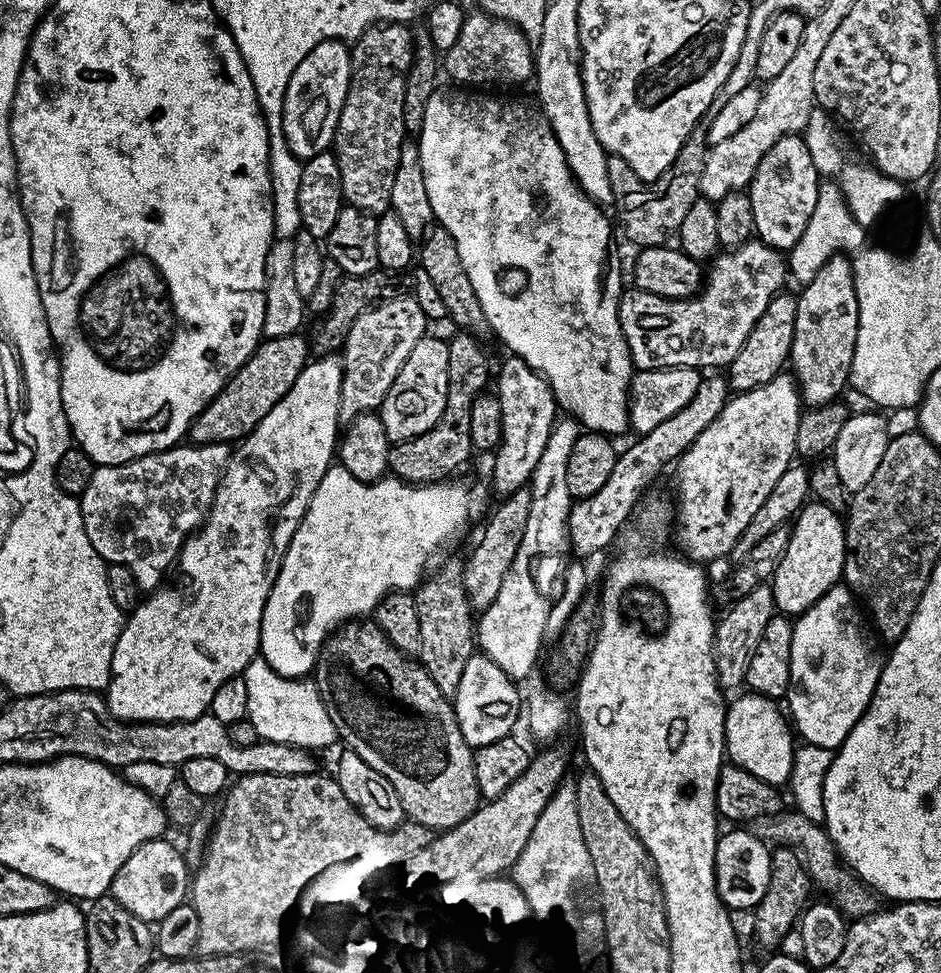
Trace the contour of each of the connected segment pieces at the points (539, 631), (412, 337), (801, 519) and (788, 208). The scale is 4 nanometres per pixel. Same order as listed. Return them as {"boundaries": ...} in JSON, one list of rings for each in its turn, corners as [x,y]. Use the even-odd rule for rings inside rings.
{"boundaries":[[[[560,418],[553,424],[546,450],[542,450],[542,458],[538,458],[538,466],[532,472],[529,520],[522,534],[521,545],[506,572],[498,596],[488,608],[483,609],[476,624],[479,649],[518,682],[533,670],[542,640],[547,635],[545,626],[551,601],[539,590],[535,576],[540,560],[556,553],[568,538],[568,518],[574,498],[570,494],[570,486],[566,486],[566,462],[570,462],[570,450],[574,450],[574,442],[580,435],[582,428],[575,419]]],[[[408,294],[397,300],[385,299],[369,307],[350,326],[350,334],[344,340],[340,365],[342,366],[342,390],[340,391],[340,419],[347,422],[359,412],[376,412],[386,398],[402,362],[410,358],[410,350],[429,331],[430,322],[422,314],[422,306]]],[[[819,502],[805,503],[790,524],[788,545],[772,575],[770,587],[774,594],[776,612],[795,618],[814,606],[826,590],[841,583],[844,575],[845,521],[841,513]]],[[[803,135],[778,138],[762,162],[758,162],[752,183],[746,189],[754,210],[755,235],[772,248],[791,250],[798,238],[802,238],[802,230],[806,230],[806,222],[810,222],[810,214],[814,214],[821,183],[822,177],[814,166],[814,158],[810,158]]]]}

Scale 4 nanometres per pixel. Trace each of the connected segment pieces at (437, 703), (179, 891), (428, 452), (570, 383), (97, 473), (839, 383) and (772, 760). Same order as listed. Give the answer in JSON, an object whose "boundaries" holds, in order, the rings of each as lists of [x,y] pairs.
{"boundaries":[[[[357,618],[348,621],[347,624],[341,624],[324,641],[324,645],[320,647],[320,656],[316,660],[314,683],[320,692],[321,700],[325,704],[326,710],[329,711],[331,722],[334,722],[337,737],[341,741],[344,739],[348,743],[345,745],[347,745],[351,752],[358,754],[358,758],[362,758],[362,762],[374,766],[374,770],[378,770],[378,774],[382,774],[392,783],[398,798],[402,802],[404,811],[411,821],[422,824],[430,830],[447,830],[458,826],[466,818],[470,818],[470,814],[474,814],[476,809],[480,807],[482,797],[478,790],[478,778],[474,774],[474,750],[468,745],[466,738],[462,738],[462,730],[458,726],[458,718],[456,717],[453,701],[449,697],[444,696],[442,690],[438,690],[438,686],[434,684],[434,678],[430,678],[430,674],[424,669],[423,664],[398,651],[388,641],[386,634],[380,629],[379,625],[371,619]]],[[[168,838],[151,840],[138,846],[122,862],[118,874],[114,874],[110,894],[130,914],[149,922],[159,922],[174,910],[174,906],[185,903],[190,892],[190,866],[183,851],[179,852]]],[[[457,331],[455,335],[456,337],[448,340],[448,397],[438,422],[434,422],[434,426],[430,426],[430,430],[426,430],[414,438],[395,441],[388,449],[388,472],[404,481],[405,484],[435,484],[449,479],[455,468],[462,467],[471,456],[474,456],[474,449],[470,442],[470,406],[474,406],[477,398],[487,389],[484,388],[487,384],[489,387],[488,356],[484,353],[483,346],[480,345],[483,343],[472,333]]],[[[438,86],[434,90],[434,94],[430,94],[430,102],[426,102],[425,122],[422,125],[422,130],[418,135],[418,143],[420,146],[420,157],[422,158],[422,174],[426,174],[426,194],[430,194],[430,206],[432,207],[432,215],[438,221],[439,227],[447,230],[454,238],[454,242],[458,246],[458,254],[462,254],[462,266],[466,266],[466,278],[470,278],[470,286],[474,286],[474,294],[478,294],[478,304],[482,306],[482,310],[488,319],[488,327],[502,343],[508,347],[507,351],[514,356],[520,356],[523,360],[535,370],[540,373],[548,385],[552,388],[553,394],[556,396],[557,405],[561,409],[564,408],[569,417],[575,418],[587,431],[599,432],[607,434],[609,437],[616,438],[619,432],[628,432],[630,428],[630,421],[628,418],[628,401],[630,399],[630,389],[632,386],[632,378],[634,375],[634,365],[632,363],[632,355],[626,346],[626,338],[622,334],[622,326],[618,318],[618,306],[620,305],[620,293],[622,285],[620,285],[620,260],[616,256],[611,256],[608,251],[612,248],[612,224],[604,217],[605,209],[596,201],[590,199],[585,192],[580,189],[580,185],[576,183],[576,179],[572,177],[570,166],[566,162],[566,154],[562,154],[562,146],[558,146],[558,138],[552,132],[552,128],[548,125],[547,120],[535,107],[524,109],[522,105],[515,104],[512,100],[495,100],[492,96],[475,96],[475,91],[465,90],[460,86],[448,86],[452,88],[444,88]]],[[[181,442],[175,448],[167,448],[165,452],[151,452],[137,460],[131,460],[125,464],[106,464],[97,467],[90,478],[90,486],[80,495],[80,509],[82,510],[82,522],[86,526],[86,538],[90,538],[90,546],[98,550],[98,554],[108,564],[126,566],[130,574],[134,574],[134,582],[140,587],[141,593],[147,594],[155,592],[157,588],[165,583],[164,575],[168,572],[168,567],[177,563],[180,547],[185,540],[204,523],[204,517],[208,514],[208,507],[212,504],[212,496],[216,493],[216,483],[220,480],[220,473],[224,470],[224,465],[228,463],[230,448],[227,444],[194,444],[191,442]]],[[[847,255],[831,256],[814,274],[809,284],[803,285],[796,296],[798,314],[794,318],[794,342],[790,357],[790,372],[799,390],[800,399],[808,408],[831,404],[836,396],[850,384],[854,346],[858,342],[858,294],[854,290],[852,262]]],[[[751,690],[745,693],[745,696],[738,697],[733,704],[731,701],[724,713],[724,743],[727,759],[742,770],[750,770],[754,778],[762,778],[767,784],[779,785],[780,780],[787,781],[792,774],[793,729],[785,713],[783,711],[780,713],[776,709],[777,701],[773,697],[760,696]]]]}

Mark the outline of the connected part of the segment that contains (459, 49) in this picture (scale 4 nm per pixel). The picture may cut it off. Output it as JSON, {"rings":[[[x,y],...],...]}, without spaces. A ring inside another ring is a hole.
{"rings":[[[483,10],[469,11],[464,17],[462,32],[458,34],[458,42],[443,53],[442,68],[448,71],[449,81],[460,86],[476,86],[472,84],[520,84],[523,80],[531,81],[534,76],[534,48],[527,36],[520,29],[506,20],[497,20]]]}

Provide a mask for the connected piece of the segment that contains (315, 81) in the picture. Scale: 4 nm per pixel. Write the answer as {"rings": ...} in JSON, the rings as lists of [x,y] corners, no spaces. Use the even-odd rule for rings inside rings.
{"rings":[[[343,40],[318,42],[302,62],[298,70],[290,74],[290,82],[284,95],[282,126],[290,150],[301,162],[329,151],[336,139],[336,127],[344,99],[348,93],[348,83],[352,77],[352,53]]]}

